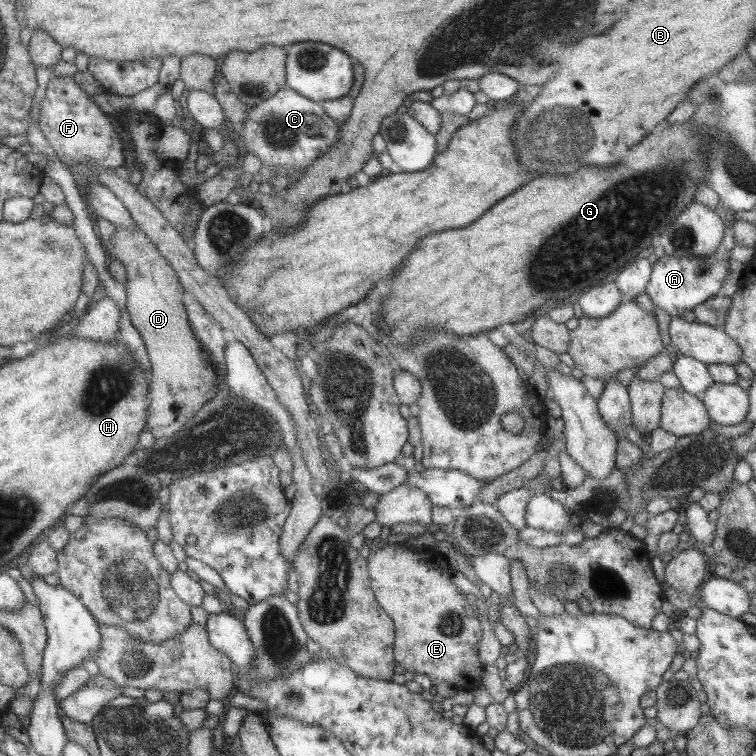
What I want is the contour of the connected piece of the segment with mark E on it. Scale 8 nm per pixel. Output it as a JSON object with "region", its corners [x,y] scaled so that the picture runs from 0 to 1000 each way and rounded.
{"region":[[[528,718],[504,720],[484,738],[488,778],[496,786],[501,802],[520,820],[522,833],[520,870],[524,878],[532,881],[534,886],[565,894],[573,902],[573,907],[581,902],[591,902],[602,911],[626,914],[636,910],[636,889],[642,881],[635,877],[631,868],[636,829],[615,787],[597,772],[601,754],[586,738],[583,733],[575,730],[567,733],[546,730]]]}

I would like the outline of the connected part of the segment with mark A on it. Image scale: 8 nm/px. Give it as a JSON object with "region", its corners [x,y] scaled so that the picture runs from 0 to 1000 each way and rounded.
{"region":[[[951,323],[940,337],[930,340],[874,339],[862,351],[852,386],[864,398],[866,406],[877,409],[886,419],[902,419],[906,411],[915,411],[919,405],[942,394],[956,378],[956,372],[964,362],[964,337],[966,332]]]}

